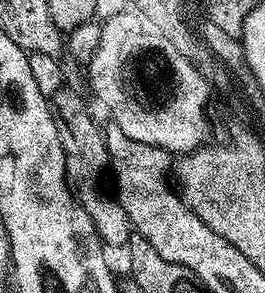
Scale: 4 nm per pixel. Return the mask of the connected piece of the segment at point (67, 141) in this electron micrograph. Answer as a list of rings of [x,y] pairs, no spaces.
[[[63,88],[49,99],[50,114],[54,117],[56,132],[60,136],[60,148],[64,152],[66,182],[74,191],[75,198],[88,212],[99,238],[107,247],[125,247],[130,241],[132,227],[124,208],[113,197],[98,190],[102,186],[102,177],[110,170],[110,157],[106,147],[106,135],[101,125],[94,123],[92,115],[86,111],[86,102],[74,90]]]

